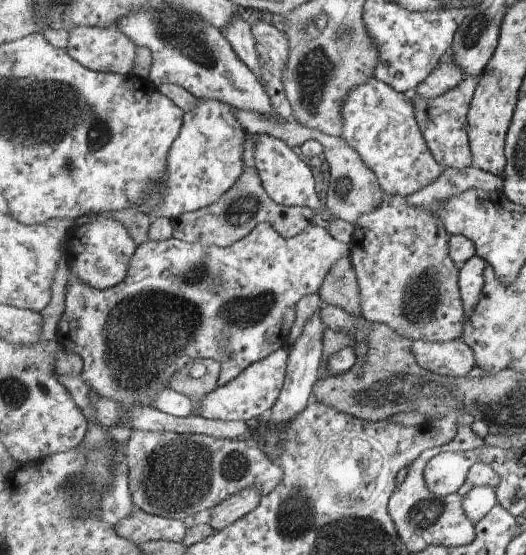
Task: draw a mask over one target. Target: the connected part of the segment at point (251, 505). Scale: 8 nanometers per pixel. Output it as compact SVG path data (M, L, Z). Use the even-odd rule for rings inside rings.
M248 488L229 497L212 508L212 519L209 524L217 531L235 524L260 505L263 494L265 492Z

